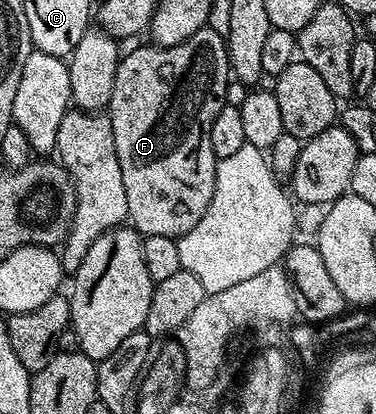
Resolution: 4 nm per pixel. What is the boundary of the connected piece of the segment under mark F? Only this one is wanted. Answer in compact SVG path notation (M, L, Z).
M202 29L187 41L174 47L137 47L130 55L122 54L115 73L115 89L107 114L115 137L115 153L123 173L123 189L127 193L128 222L142 236L162 235L177 239L207 213L215 193L217 158L211 149L211 125L227 105L225 94L231 84L229 49L224 34Z

